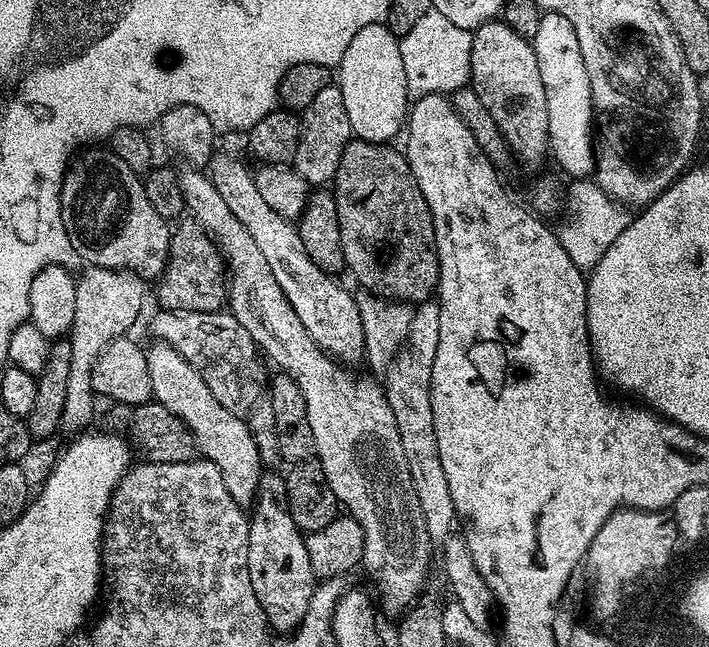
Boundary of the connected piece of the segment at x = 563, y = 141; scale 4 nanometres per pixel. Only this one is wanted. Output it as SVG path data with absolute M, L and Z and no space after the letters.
M545 12L538 22L538 30L531 39L532 49L538 58L538 74L542 74L542 86L546 90L546 110L548 111L548 146L550 156L560 163L564 172L569 172L572 178L588 178L594 172L594 134L592 136L592 87L586 74L586 66L582 62L582 50L578 50L578 37L574 35L574 26L570 26L562 14Z

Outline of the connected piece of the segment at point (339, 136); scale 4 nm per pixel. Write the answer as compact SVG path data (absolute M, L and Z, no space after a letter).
M328 83L314 97L310 106L302 109L300 116L300 137L294 161L294 170L309 186L328 186L335 181L338 162L342 162L342 154L349 140L353 139L350 126L350 114L346 114L346 106L342 102L342 90L335 83Z

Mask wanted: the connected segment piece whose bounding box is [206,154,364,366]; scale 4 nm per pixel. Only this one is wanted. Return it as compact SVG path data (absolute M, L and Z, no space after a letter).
M216 154L206 166L206 175L211 180L214 190L218 190L218 194L222 194L226 206L230 206L230 214L234 214L234 218L238 218L238 222L242 222L242 226L246 226L246 230L250 230L250 238L254 238L254 242L258 242L258 250L262 250L266 262L270 262L270 274L274 274L274 282L278 282L278 286L282 288L282 294L286 296L294 314L298 316L298 322L302 322L302 326L306 328L317 347L321 351L327 352L333 360L341 365L352 366L348 364L361 363L364 360L364 335L362 334L362 318L356 305L355 295L351 291L348 293L336 281L339 279L335 275L321 270L310 258L310 254L306 254L306 246L302 246L302 238L297 225L293 221L287 220L282 214L270 210L270 205L263 200L262 194L258 194L258 186L254 186L253 169L251 167L248 169L236 156Z

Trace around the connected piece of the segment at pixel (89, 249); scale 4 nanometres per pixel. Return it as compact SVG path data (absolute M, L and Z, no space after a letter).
M92 146L81 151L71 161L71 174L65 175L64 185L60 187L60 217L70 238L70 246L79 259L81 256L85 260L85 265L127 270L136 273L145 282L155 281L164 275L164 269L168 267L168 251L172 241L169 221L161 218L154 211L154 206L150 206L143 179L130 170L130 166L126 166L126 162L122 162L115 152L100 147L104 146Z

